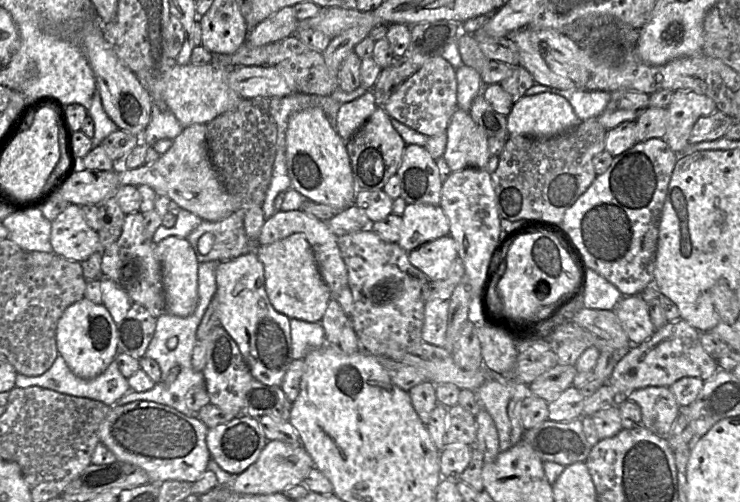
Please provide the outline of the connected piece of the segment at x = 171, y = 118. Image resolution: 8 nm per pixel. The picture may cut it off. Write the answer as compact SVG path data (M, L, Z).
M153 103L151 119L141 135L141 142L152 146L158 140L176 138L183 130L183 125L169 110L162 110Z

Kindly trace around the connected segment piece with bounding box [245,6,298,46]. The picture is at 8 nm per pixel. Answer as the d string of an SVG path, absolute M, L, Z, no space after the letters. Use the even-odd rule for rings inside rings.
M293 7L279 9L250 29L245 43L252 46L263 46L294 35L297 21Z

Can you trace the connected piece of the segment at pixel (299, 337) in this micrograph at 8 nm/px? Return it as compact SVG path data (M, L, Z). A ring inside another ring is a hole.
M292 318L290 319L290 332L294 360L303 359L310 350L327 344L320 321L306 322Z

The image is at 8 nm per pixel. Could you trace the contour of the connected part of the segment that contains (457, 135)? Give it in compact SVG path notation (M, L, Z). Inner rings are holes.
M457 108L445 132L447 144L442 158L452 172L464 168L486 168L490 158L488 137L468 112Z

